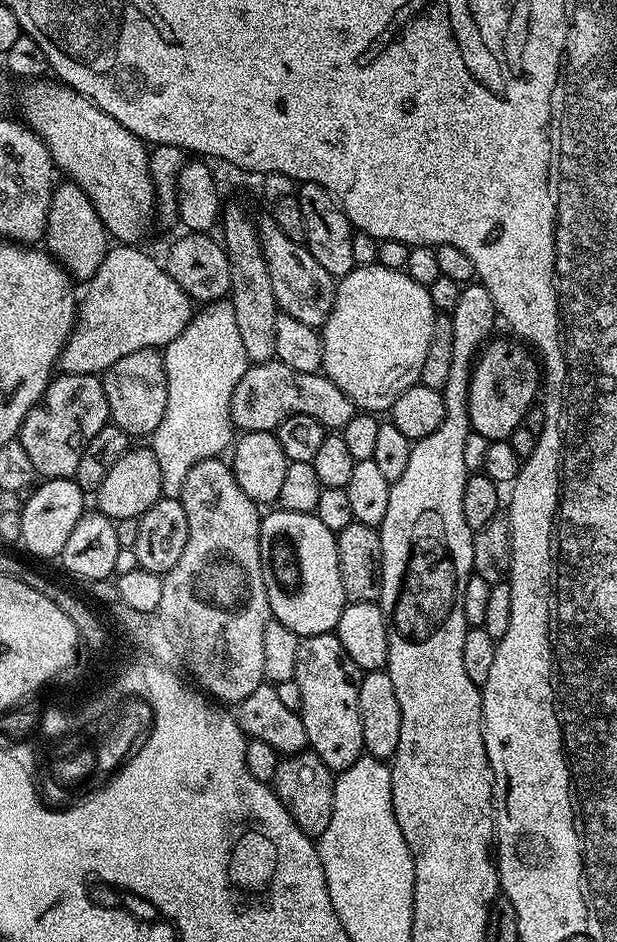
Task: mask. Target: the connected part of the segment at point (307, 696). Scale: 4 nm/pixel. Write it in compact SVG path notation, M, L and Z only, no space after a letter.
M332 632L317 636L305 636L298 646L296 681L302 690L300 717L306 726L308 748L322 758L322 762L333 773L346 771L365 755L362 738L362 718L358 710L358 690L362 670L346 654L346 646Z

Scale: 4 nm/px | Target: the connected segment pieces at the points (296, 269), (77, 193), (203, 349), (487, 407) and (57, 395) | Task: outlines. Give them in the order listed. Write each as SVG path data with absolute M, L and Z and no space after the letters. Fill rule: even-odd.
M271 214L259 217L260 245L266 258L266 270L270 270L270 286L274 286L276 307L290 318L298 318L306 326L320 330L328 321L334 306L337 281L310 254L301 241L292 240L276 224Z
M71 182L57 183L52 190L46 248L56 257L61 267L73 281L91 281L92 275L102 266L110 247L110 237L104 228L102 218L94 210L88 195L77 184Z
M222 299L209 303L207 308L206 312L199 311L193 315L186 330L182 330L182 334L178 334L178 338L168 343L162 352L168 379L166 414L162 414L162 422L158 422L158 430L150 437L150 447L154 458L158 458L158 470L162 474L161 493L175 500L180 499L186 474L190 474L193 466L229 451L234 440L234 429L232 416L228 411L232 405L234 390L242 374L250 367L248 355L242 347L242 337L238 334L238 326L234 322L234 306L227 299Z
M495 340L485 343L482 351L477 355L472 366L468 391L468 417L472 423L471 431L482 434L489 442L507 440L514 434L516 428L523 425L524 415L532 409L533 404L537 403L538 393L542 388L542 368L537 357L523 343L507 344L504 340Z
M60 374L48 381L43 398L26 414L18 439L30 462L34 462L37 477L67 480L75 477L86 442L109 422L106 390L99 375Z

